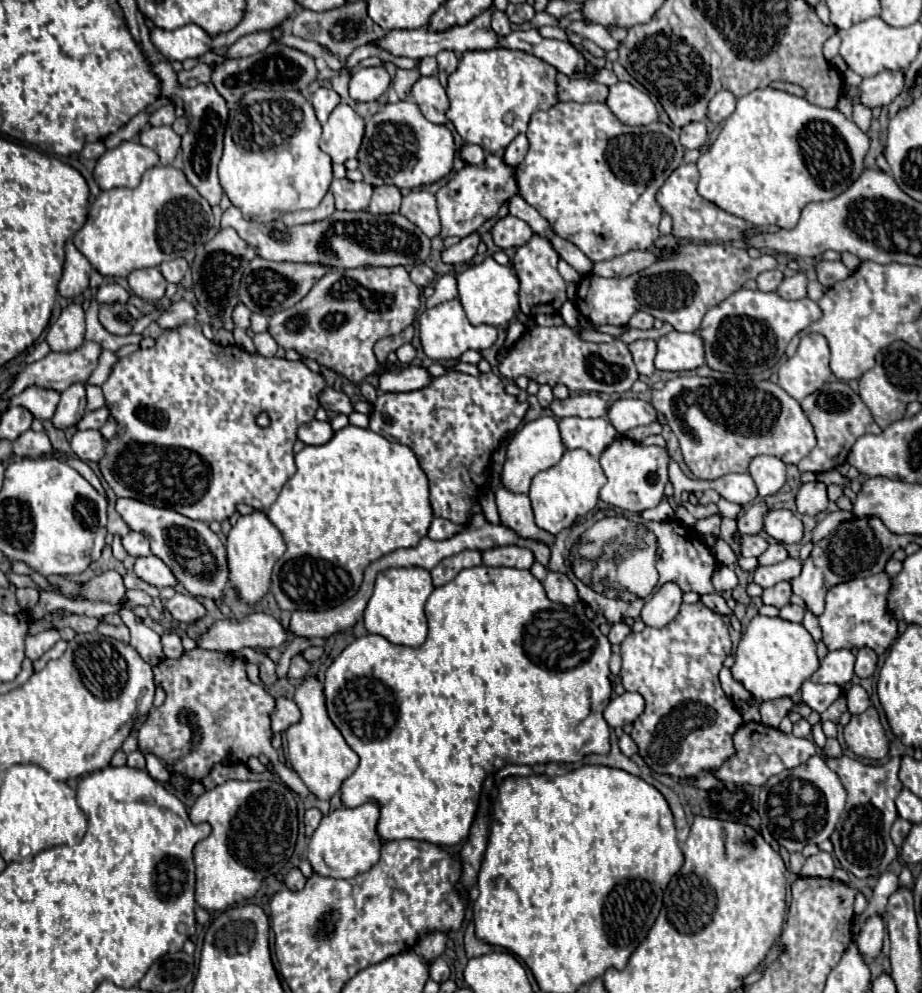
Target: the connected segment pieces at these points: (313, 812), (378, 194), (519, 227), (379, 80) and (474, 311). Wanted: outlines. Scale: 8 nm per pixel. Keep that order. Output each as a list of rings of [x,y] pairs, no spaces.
[[[307,809],[305,811],[305,837],[311,839],[311,835],[315,833],[315,827],[319,827],[321,823],[321,813],[319,809]]]
[[[383,185],[373,189],[373,199],[369,205],[369,211],[375,215],[381,213],[397,213],[401,205],[401,193],[395,185]]]
[[[513,215],[499,219],[493,227],[493,241],[501,249],[523,247],[523,243],[529,243],[531,235],[533,235],[531,227]]]
[[[365,67],[359,69],[349,81],[349,97],[355,103],[377,101],[385,89],[391,85],[391,77],[385,67]]]
[[[487,257],[483,263],[465,269],[457,275],[459,285],[459,301],[467,313],[467,319],[473,325],[505,325],[509,323],[519,311],[519,279],[511,271],[511,267],[499,265],[495,259]]]

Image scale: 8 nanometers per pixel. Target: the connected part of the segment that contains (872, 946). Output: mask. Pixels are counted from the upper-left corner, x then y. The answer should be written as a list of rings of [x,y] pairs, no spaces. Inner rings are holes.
[[[869,917],[861,927],[861,931],[857,933],[857,937],[853,939],[853,943],[859,947],[859,953],[863,955],[865,961],[875,959],[881,953],[883,933],[885,933],[885,927],[881,917]]]

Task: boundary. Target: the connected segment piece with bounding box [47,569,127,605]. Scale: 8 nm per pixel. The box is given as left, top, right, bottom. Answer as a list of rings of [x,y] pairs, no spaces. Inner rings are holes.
[[[111,569],[97,575],[97,577],[93,577],[87,583],[71,583],[71,581],[65,581],[59,575],[51,575],[47,579],[51,583],[61,585],[61,591],[65,595],[69,595],[69,597],[83,595],[89,601],[107,601],[111,605],[125,605],[127,603],[123,579],[121,579],[121,575],[117,571],[111,571]]]

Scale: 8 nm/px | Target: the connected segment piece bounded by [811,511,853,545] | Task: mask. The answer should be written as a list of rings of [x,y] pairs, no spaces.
[[[835,511],[835,513],[829,513],[815,529],[813,529],[813,535],[811,535],[811,543],[819,543],[819,539],[825,539],[839,523],[847,521],[847,519],[853,519],[851,513],[845,513],[845,511]]]

